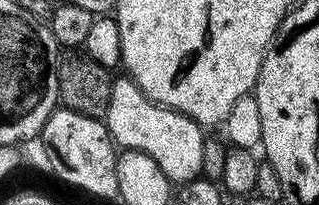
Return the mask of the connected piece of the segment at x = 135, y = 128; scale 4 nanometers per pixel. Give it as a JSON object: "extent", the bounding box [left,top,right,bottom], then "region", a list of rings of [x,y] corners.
{"extent":[104,76,203,183],"region":[[[115,76],[113,78],[114,86],[112,87],[112,95],[110,96],[108,111],[104,118],[106,128],[111,131],[116,131],[117,140],[119,142],[122,140],[124,143],[123,146],[125,146],[126,149],[139,149],[148,155],[152,155],[152,159],[156,159],[156,163],[160,163],[160,171],[164,171],[164,175],[168,175],[168,179],[171,183],[191,181],[194,177],[199,176],[199,174],[203,172],[203,126],[193,121],[191,117],[186,117],[182,113],[179,113],[176,109],[168,109],[165,105],[158,105],[156,102],[151,101],[150,98],[143,95],[135,81],[131,81],[129,76],[121,76],[122,77]]]}

